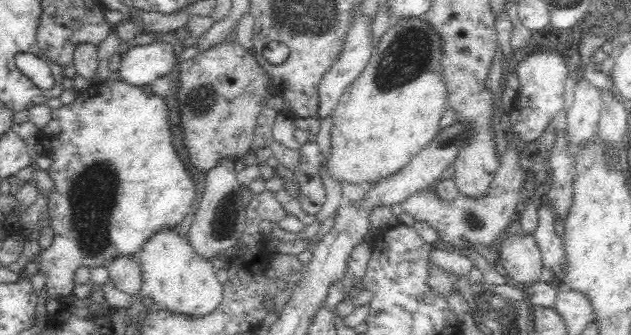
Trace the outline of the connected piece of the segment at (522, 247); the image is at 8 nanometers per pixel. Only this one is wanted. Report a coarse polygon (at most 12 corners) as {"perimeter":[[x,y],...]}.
{"perimeter":[[532,236],[503,240],[499,270],[509,284],[542,280]]}

